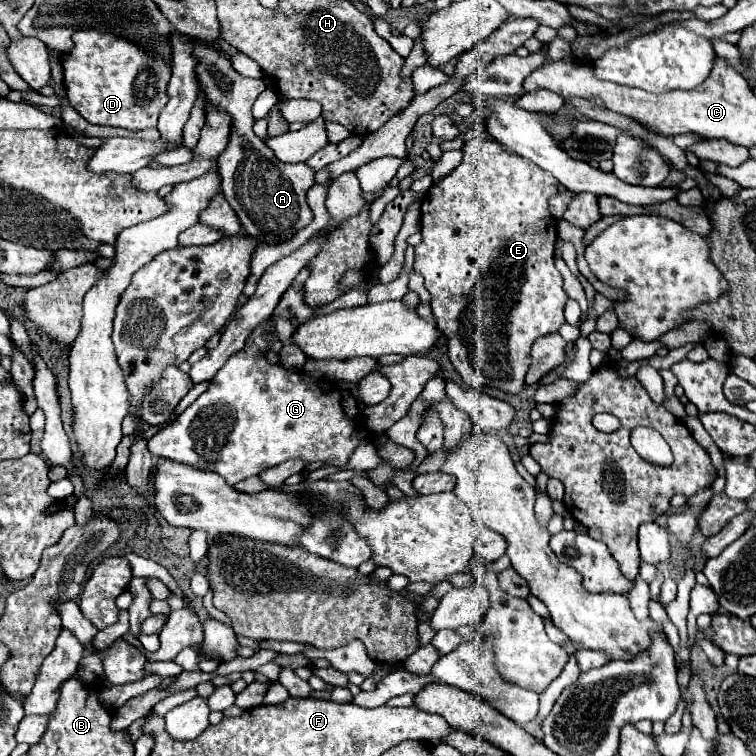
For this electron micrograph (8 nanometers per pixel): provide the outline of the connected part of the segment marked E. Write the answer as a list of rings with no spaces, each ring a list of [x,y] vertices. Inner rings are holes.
[[[484,137],[470,139],[464,143],[462,151],[464,151],[462,163],[450,175],[432,183],[430,191],[426,193],[426,197],[422,201],[422,237],[424,237],[424,241],[416,247],[414,271],[424,277],[424,285],[432,295],[430,305],[432,305],[432,313],[436,317],[438,329],[444,333],[444,337],[448,341],[448,357],[450,357],[454,369],[464,379],[464,383],[468,383],[474,389],[492,385],[504,393],[520,393],[520,389],[524,385],[524,375],[530,365],[532,343],[542,335],[554,333],[562,323],[566,323],[564,305],[568,301],[568,295],[564,291],[562,275],[554,265],[554,245],[556,245],[554,241],[558,239],[558,231],[556,231],[558,223],[552,217],[550,205],[548,205],[550,197],[554,197],[558,193],[558,181],[550,173],[546,173],[544,169],[534,165],[532,161],[528,161],[516,153],[508,153],[506,149],[502,149],[502,145],[498,141],[492,141],[492,139],[484,139]]]

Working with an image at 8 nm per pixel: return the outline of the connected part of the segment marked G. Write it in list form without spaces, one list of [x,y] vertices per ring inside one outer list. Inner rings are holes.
[[[264,321],[250,339],[244,349],[234,353],[224,367],[210,381],[208,391],[204,391],[176,421],[164,431],[156,433],[148,441],[148,449],[152,455],[168,457],[172,461],[180,461],[182,465],[196,465],[196,469],[212,469],[212,473],[220,473],[228,485],[236,485],[238,481],[258,475],[264,469],[270,469],[288,459],[302,459],[304,463],[320,461],[326,467],[346,467],[354,449],[362,443],[370,443],[380,449],[382,443],[392,441],[386,433],[374,435],[362,423],[358,425],[354,419],[346,417],[346,409],[342,407],[342,393],[336,393],[336,385],[328,385],[326,381],[316,381],[312,377],[298,375],[296,371],[288,371],[280,365],[270,365],[264,359],[264,351],[268,349],[268,341],[262,337],[266,331],[274,331],[272,321]],[[356,431],[366,431],[366,437],[356,437]]]

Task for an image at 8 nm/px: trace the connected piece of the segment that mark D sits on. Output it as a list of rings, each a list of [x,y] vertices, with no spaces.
[[[78,31],[74,33],[72,41],[76,47],[60,57],[60,63],[64,67],[64,85],[66,85],[68,103],[92,125],[124,128],[130,131],[156,127],[158,115],[168,103],[168,95],[166,95],[166,85],[170,81],[168,65],[160,59],[142,53],[134,43],[130,45],[130,41],[124,41],[110,33]]]

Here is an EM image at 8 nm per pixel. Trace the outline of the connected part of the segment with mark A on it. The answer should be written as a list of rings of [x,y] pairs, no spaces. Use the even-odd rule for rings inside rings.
[[[192,39],[192,53],[196,53],[196,75],[200,77],[200,89],[216,109],[224,109],[232,117],[230,141],[218,157],[218,173],[222,177],[222,193],[230,207],[236,211],[248,237],[258,243],[278,245],[292,239],[300,229],[312,221],[312,211],[306,203],[306,193],[314,185],[314,171],[306,163],[280,163],[272,149],[264,145],[252,131],[252,103],[266,89],[262,79],[248,79],[236,73],[230,63],[230,55],[220,47]]]

